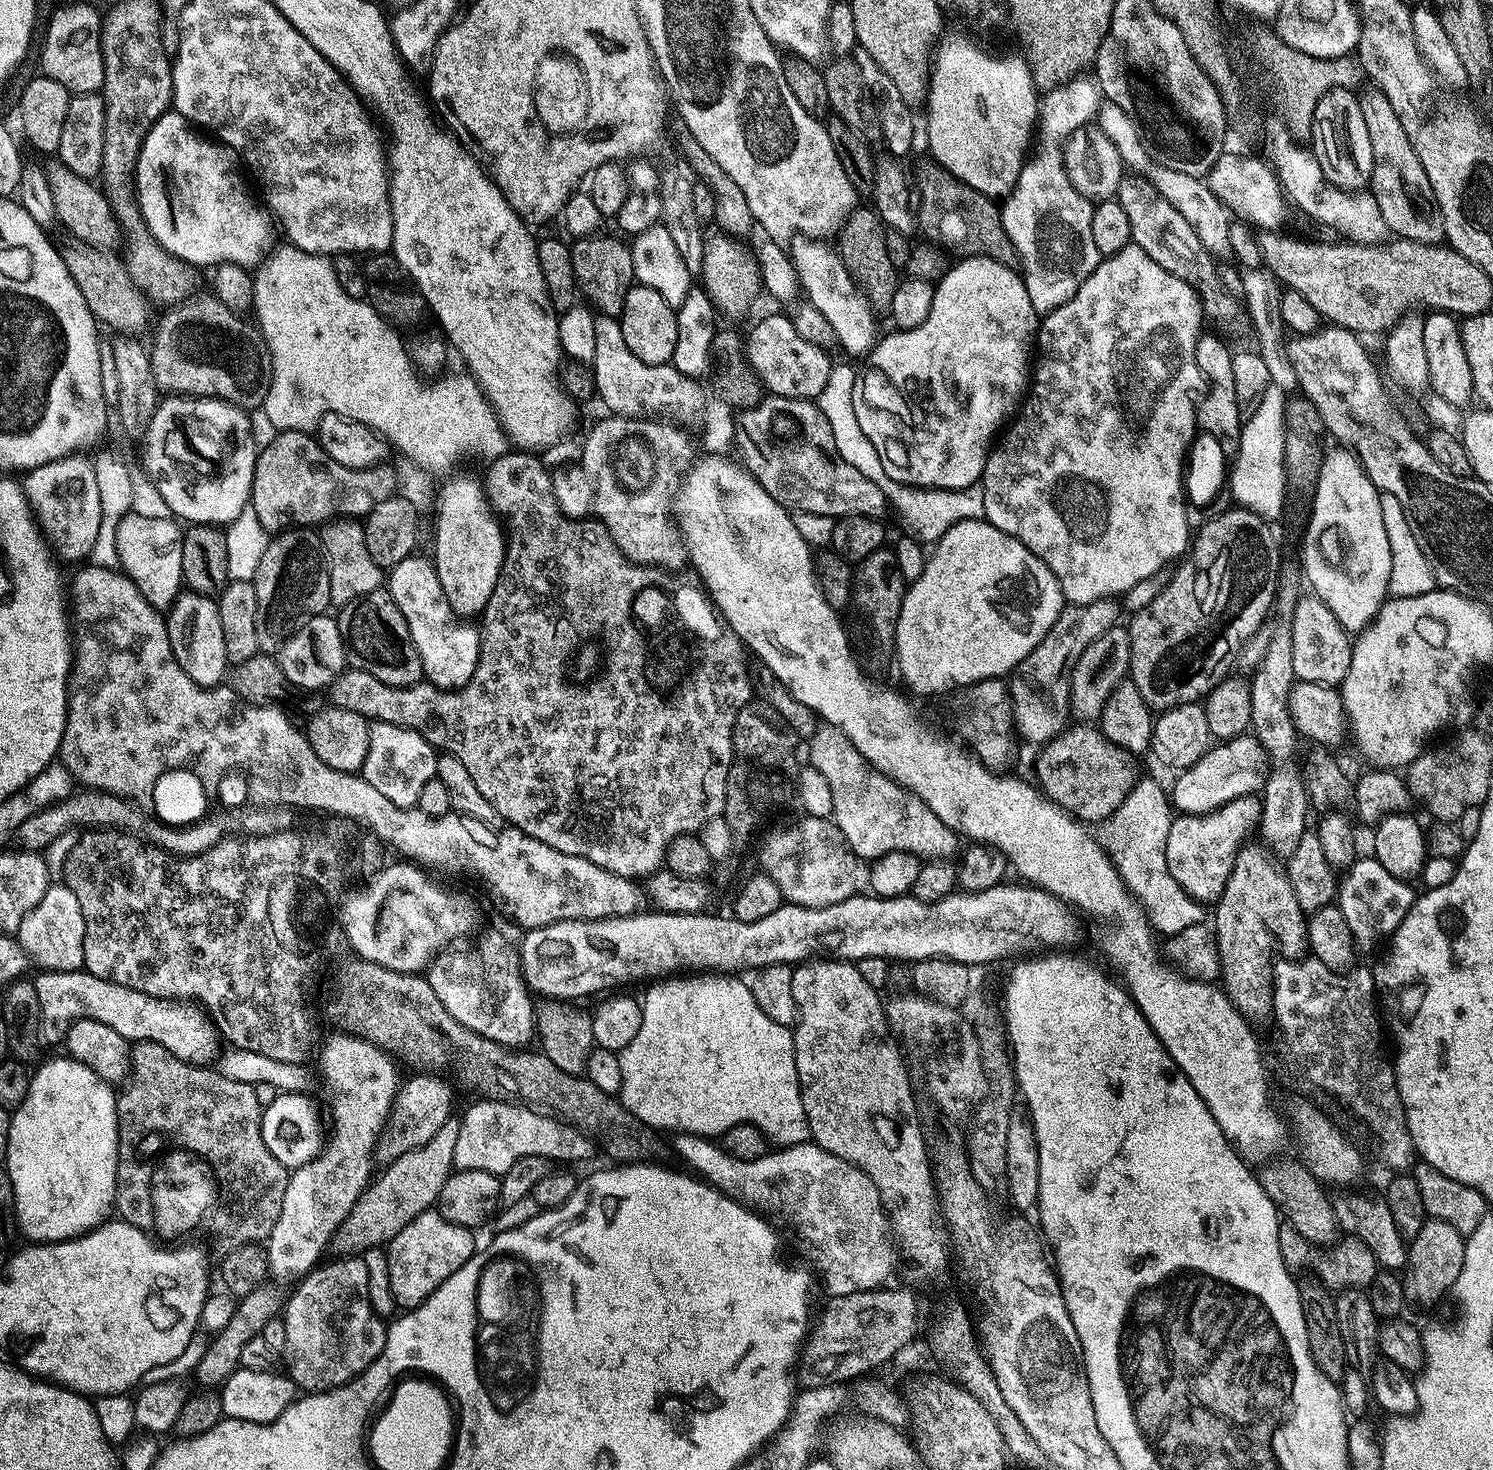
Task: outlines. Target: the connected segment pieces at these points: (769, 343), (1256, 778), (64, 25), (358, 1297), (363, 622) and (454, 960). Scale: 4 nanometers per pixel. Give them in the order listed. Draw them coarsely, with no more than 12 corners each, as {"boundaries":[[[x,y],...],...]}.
{"boundaries":[[[788,316],[746,336],[748,366],[773,396],[819,398],[834,367]],[[1252,734],[1225,739],[1177,775],[1170,800],[1203,815],[1259,793]],[[64,4],[39,71],[70,94],[100,92],[101,13]],[[366,1262],[313,1267],[282,1308],[286,1375],[341,1388],[380,1357]],[[383,587],[338,614],[351,667],[395,688],[425,679]],[[502,933],[427,969],[438,1002],[505,1050],[533,1039],[533,997]]]}

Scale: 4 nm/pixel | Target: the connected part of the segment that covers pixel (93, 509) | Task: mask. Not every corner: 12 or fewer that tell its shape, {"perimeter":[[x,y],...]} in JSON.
{"perimeter":[[95,465],[31,469],[29,508],[59,561],[87,559],[101,526]]}

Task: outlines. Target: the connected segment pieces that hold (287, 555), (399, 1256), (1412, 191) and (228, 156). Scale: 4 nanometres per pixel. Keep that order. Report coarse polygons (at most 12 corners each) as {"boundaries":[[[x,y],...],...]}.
{"boundaries":[[[315,531],[269,539],[254,581],[258,646],[275,653],[329,611]],[[439,1210],[386,1245],[390,1290],[411,1310],[477,1251]],[[1361,91],[1370,191],[1397,237],[1439,245],[1444,220],[1390,98]],[[169,110],[134,177],[188,264],[255,269],[274,220],[234,149]]]}

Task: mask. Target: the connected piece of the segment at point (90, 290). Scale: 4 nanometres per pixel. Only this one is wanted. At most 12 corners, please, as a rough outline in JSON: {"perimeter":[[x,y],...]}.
{"perimeter":[[69,235],[70,278],[101,325],[140,334],[150,302],[115,251]]}

